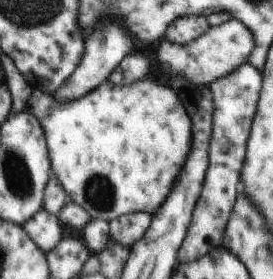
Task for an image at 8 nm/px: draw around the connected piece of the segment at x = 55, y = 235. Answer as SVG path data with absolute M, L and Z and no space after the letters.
M43 210L37 213L36 216L33 216L22 228L26 230L32 237L32 240L48 254L51 249L55 249L61 241L61 225L57 216Z

